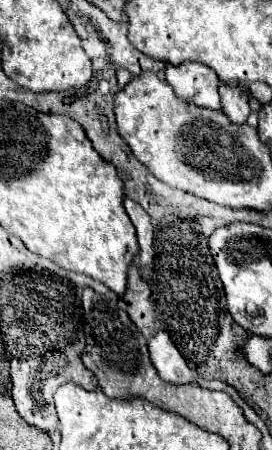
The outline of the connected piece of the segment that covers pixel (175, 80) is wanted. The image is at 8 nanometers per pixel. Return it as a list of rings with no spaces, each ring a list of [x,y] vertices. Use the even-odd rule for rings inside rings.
[[[194,61],[180,63],[176,67],[168,65],[166,81],[180,99],[208,109],[222,109],[218,95],[220,79],[212,69]]]

